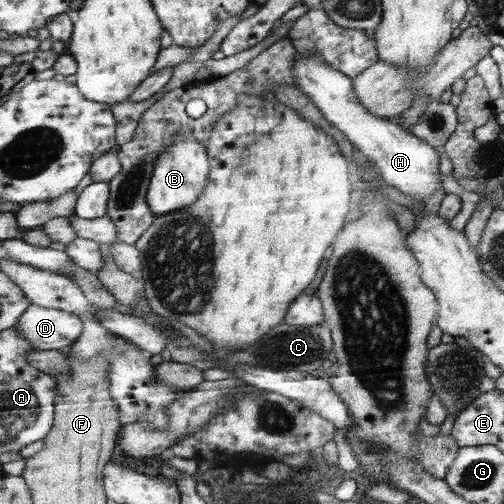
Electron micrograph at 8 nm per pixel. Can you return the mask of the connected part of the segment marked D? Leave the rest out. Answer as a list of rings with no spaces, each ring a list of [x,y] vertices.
[[[33,302],[16,325],[15,329],[21,332],[32,348],[45,351],[70,348],[83,331],[79,315],[38,306]]]

